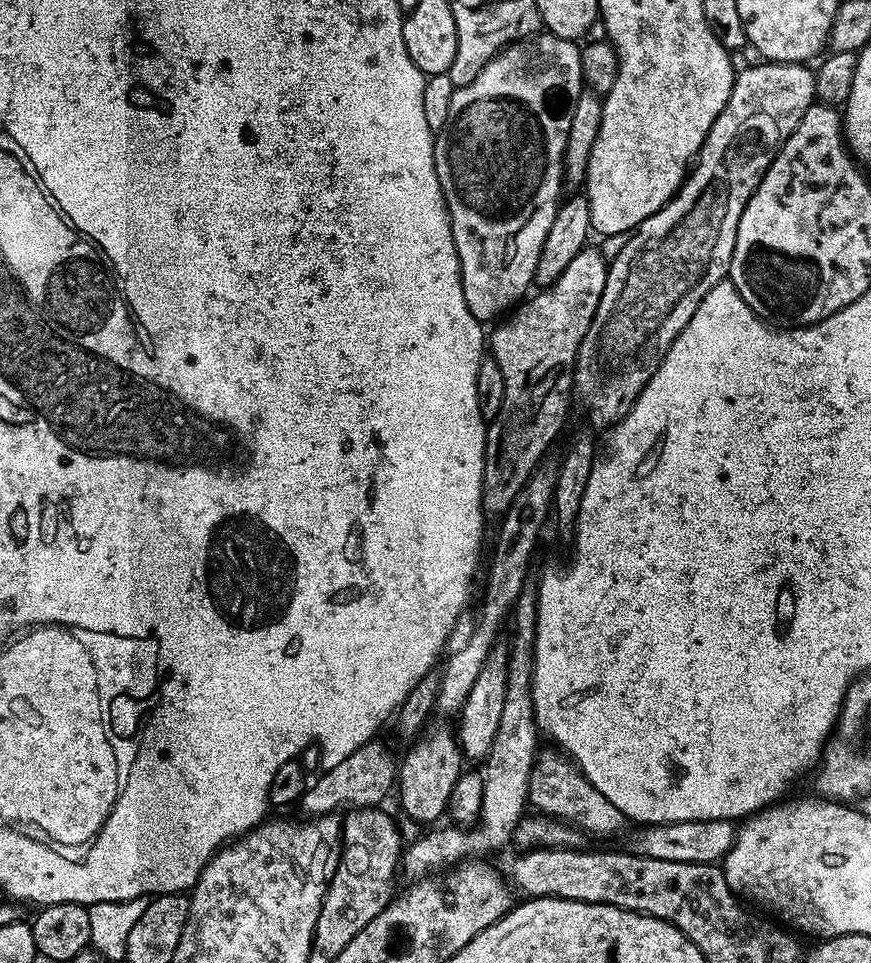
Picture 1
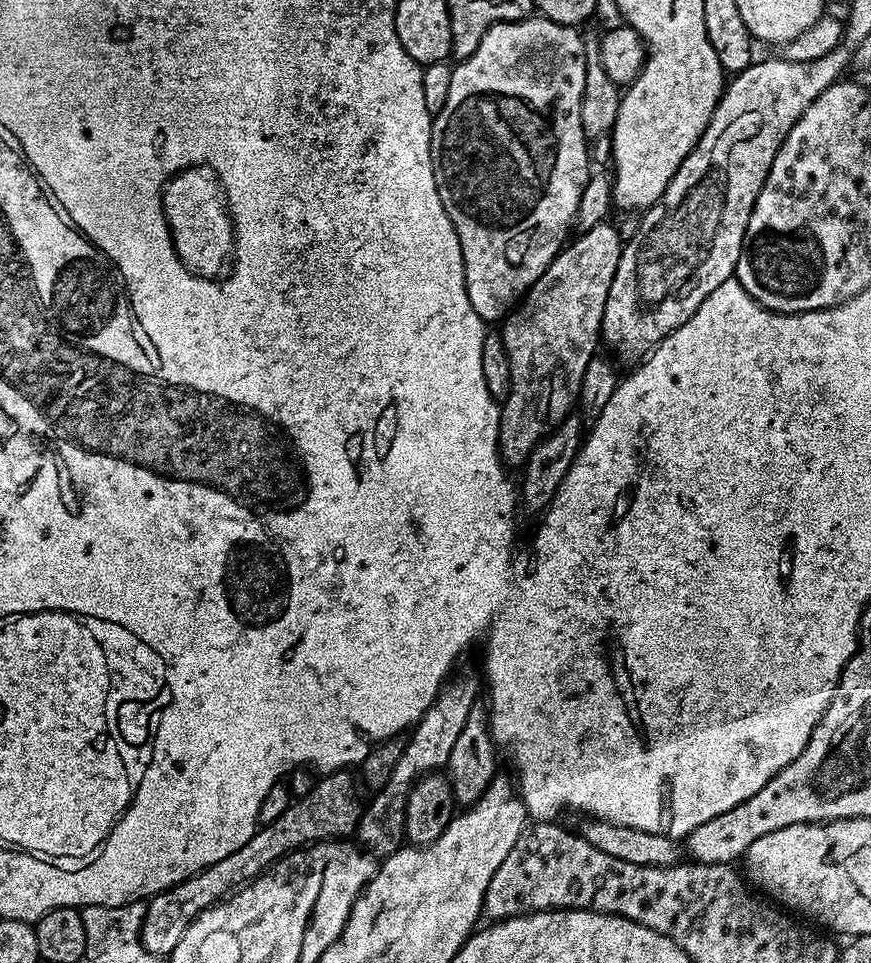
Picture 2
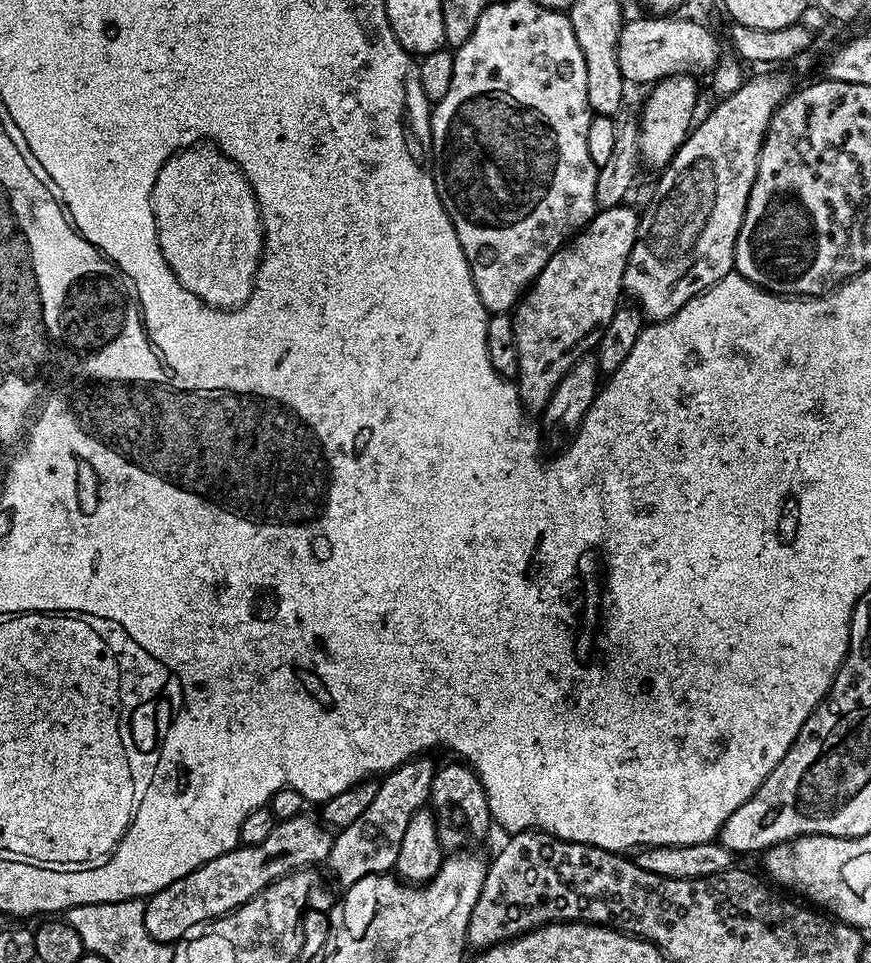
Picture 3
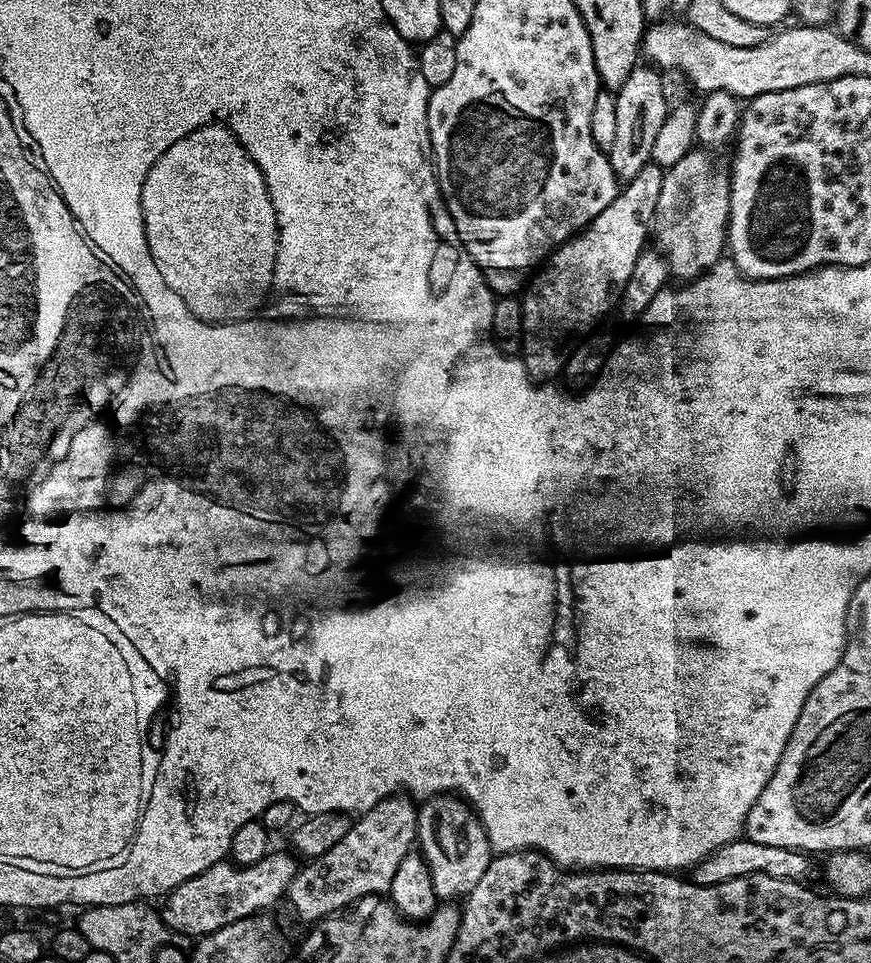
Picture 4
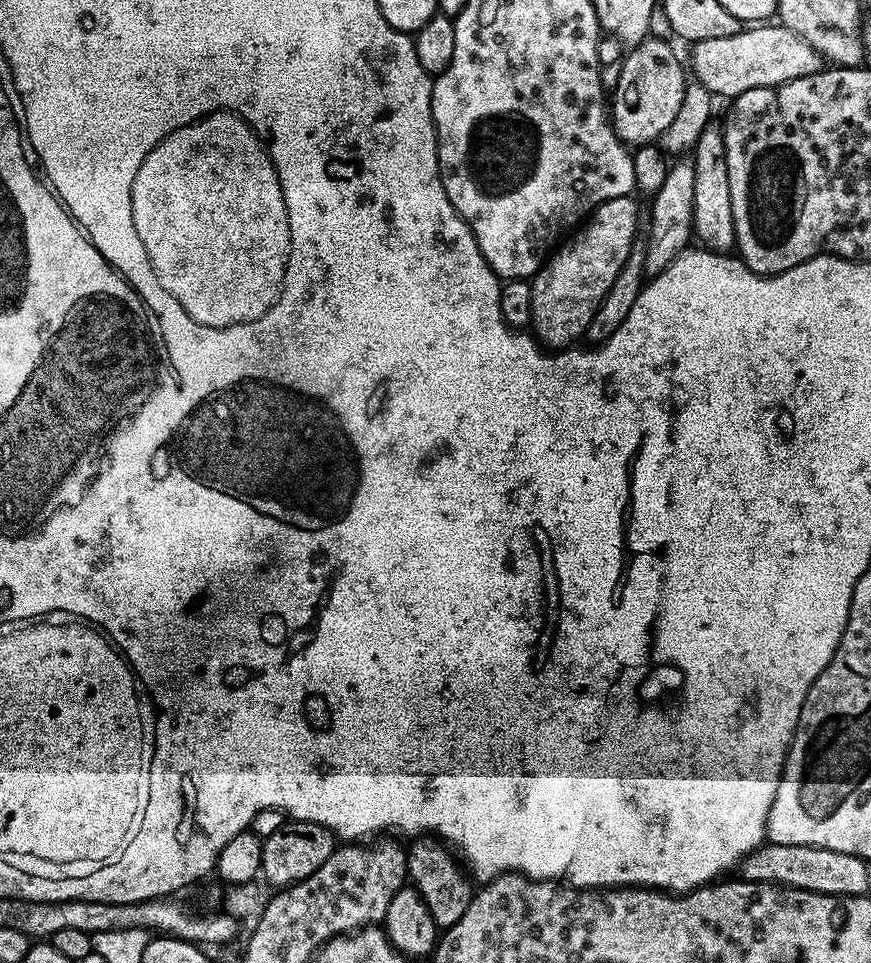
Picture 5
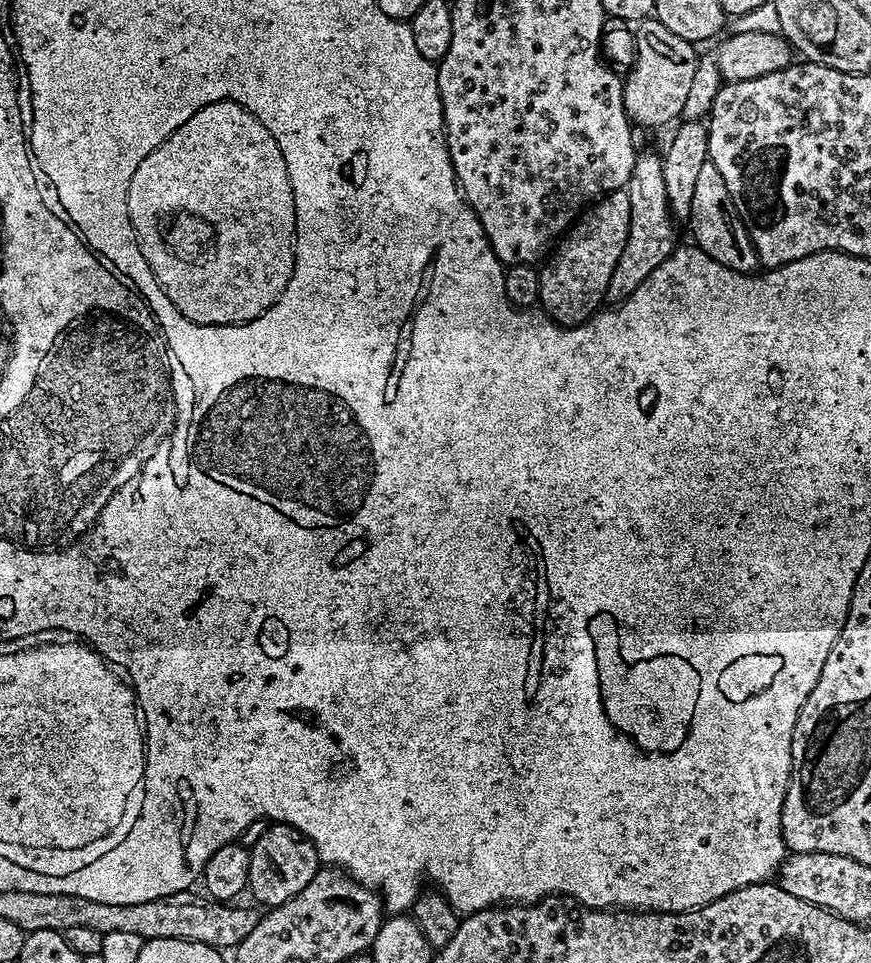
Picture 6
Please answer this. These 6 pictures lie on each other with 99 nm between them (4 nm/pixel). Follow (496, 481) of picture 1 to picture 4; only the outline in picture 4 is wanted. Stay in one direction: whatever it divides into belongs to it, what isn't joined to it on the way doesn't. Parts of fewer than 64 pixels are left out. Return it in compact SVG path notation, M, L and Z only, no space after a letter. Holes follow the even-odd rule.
M649 162L634 174L634 178L627 181L617 191L614 202L598 214L585 228L570 240L564 241L546 263L535 273L536 277L529 286L529 296L523 297L522 318L524 319L524 347L522 349L522 363L526 366L529 376L537 382L552 382L563 373L564 364L568 356L588 336L592 335L596 324L608 311L613 311L614 305L620 299L620 291L626 286L630 273L634 271L634 262L638 262L638 254L643 252L646 241L650 236L650 228L646 218L651 218L656 212L658 194L662 194L662 182L665 169Z

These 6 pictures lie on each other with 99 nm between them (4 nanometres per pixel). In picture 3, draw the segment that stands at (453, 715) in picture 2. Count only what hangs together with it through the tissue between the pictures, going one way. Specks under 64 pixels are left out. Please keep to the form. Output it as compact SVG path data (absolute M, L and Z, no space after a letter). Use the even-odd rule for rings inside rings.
M421 754L387 773L379 781L374 802L350 826L335 833L326 868L332 871L332 876L340 883L341 889L358 882L358 878L366 878L379 872L388 874L395 869L398 846L402 846L406 826L410 826L410 818L414 818L418 809L429 803L432 794L432 783L438 764L430 757L431 755Z

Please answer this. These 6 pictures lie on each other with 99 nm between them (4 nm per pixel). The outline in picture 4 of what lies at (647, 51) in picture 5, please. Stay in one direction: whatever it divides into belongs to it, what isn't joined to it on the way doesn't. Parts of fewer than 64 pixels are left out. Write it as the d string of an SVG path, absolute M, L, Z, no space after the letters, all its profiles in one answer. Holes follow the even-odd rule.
M637 66L622 82L615 93L616 109L612 112L612 145L607 145L608 161L614 170L617 181L627 182L648 164L654 150L654 138L658 138L658 130L662 130L664 120L668 117L670 103L664 93L664 84L660 81L661 73L652 66Z

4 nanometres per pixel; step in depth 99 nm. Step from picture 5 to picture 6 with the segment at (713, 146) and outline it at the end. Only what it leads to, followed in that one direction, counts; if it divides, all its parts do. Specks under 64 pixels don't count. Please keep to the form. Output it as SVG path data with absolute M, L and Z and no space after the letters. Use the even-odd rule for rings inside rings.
M710 162L702 166L696 179L694 199L690 202L690 218L686 224L687 227L692 227L695 247L710 254L714 262L722 262L722 266L745 274L755 273L761 267L754 242L734 206L734 198L730 198L730 190L722 179L722 174L718 174L718 166Z

